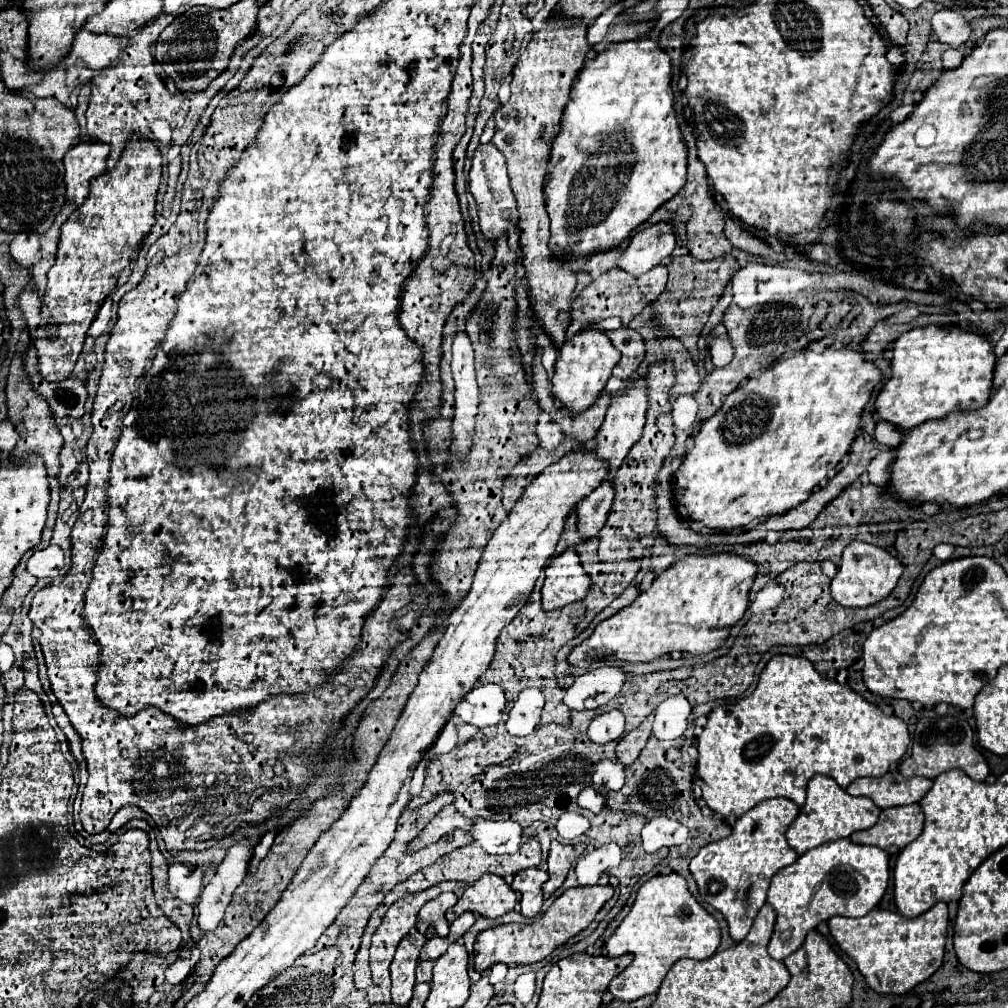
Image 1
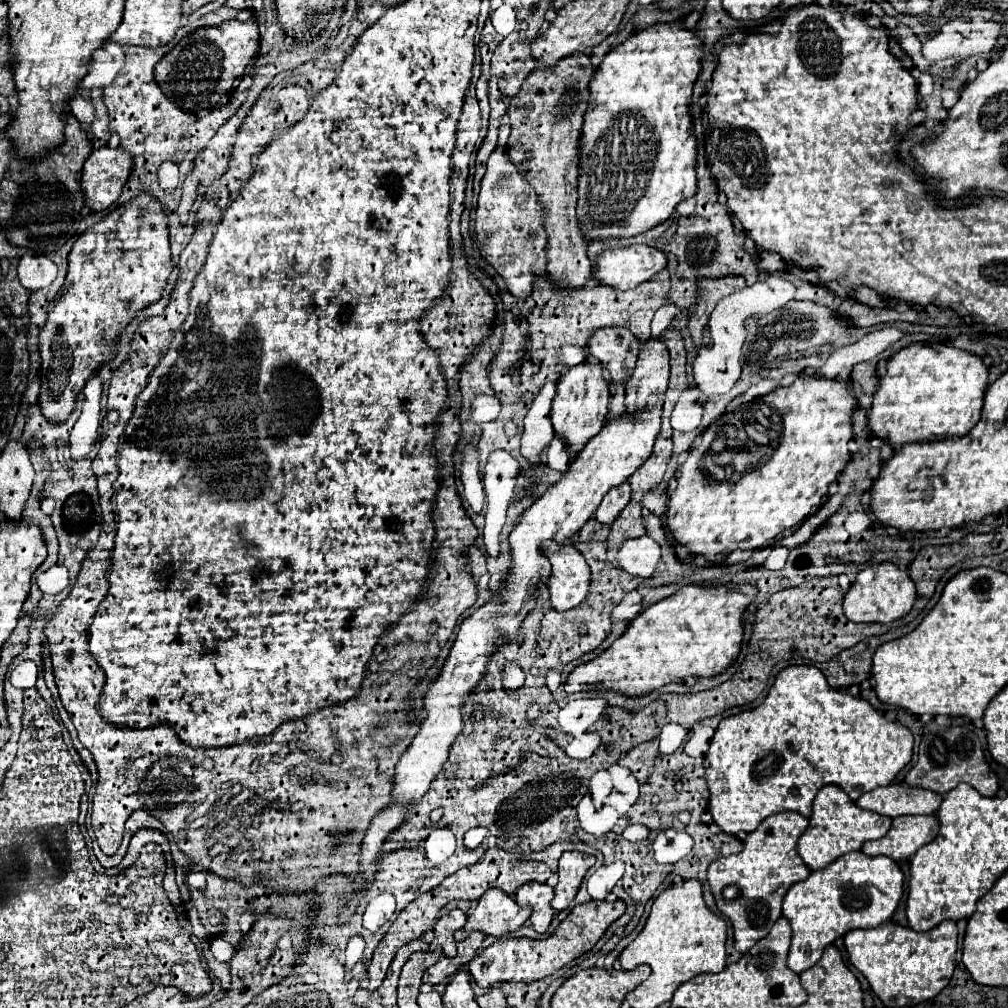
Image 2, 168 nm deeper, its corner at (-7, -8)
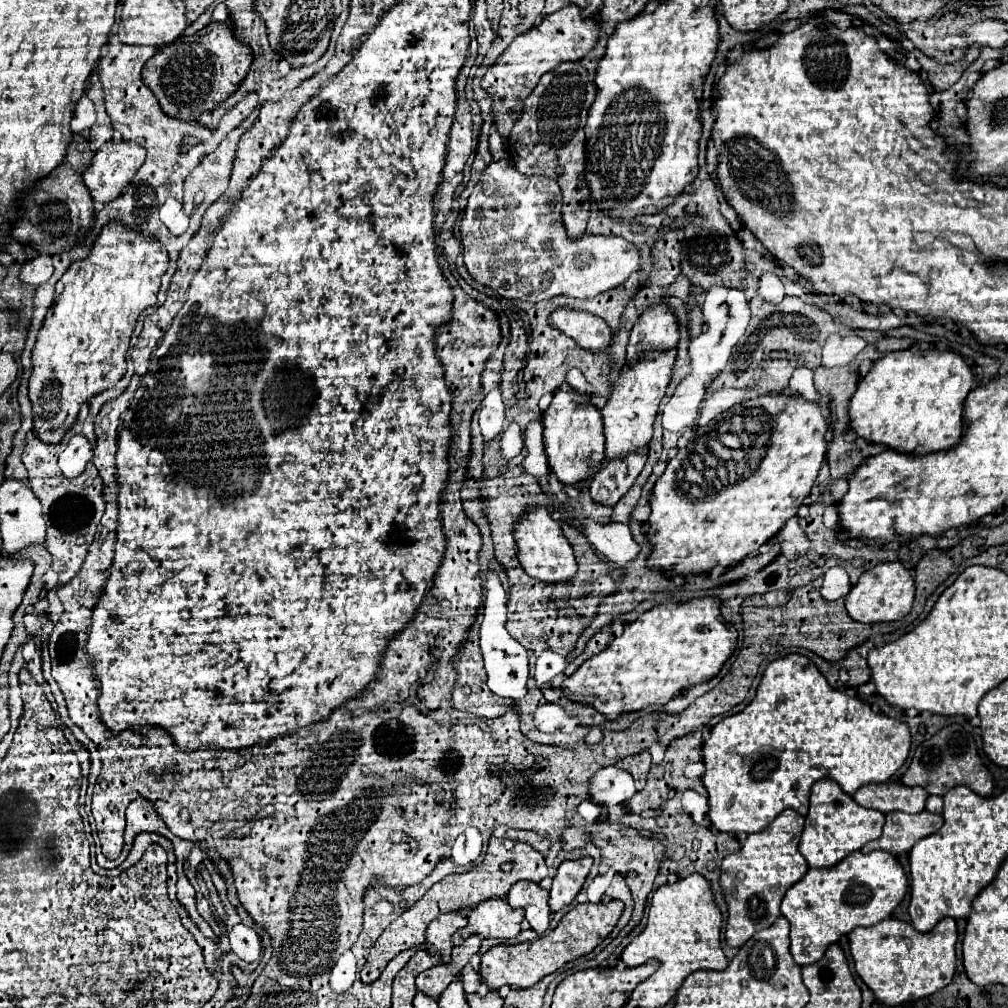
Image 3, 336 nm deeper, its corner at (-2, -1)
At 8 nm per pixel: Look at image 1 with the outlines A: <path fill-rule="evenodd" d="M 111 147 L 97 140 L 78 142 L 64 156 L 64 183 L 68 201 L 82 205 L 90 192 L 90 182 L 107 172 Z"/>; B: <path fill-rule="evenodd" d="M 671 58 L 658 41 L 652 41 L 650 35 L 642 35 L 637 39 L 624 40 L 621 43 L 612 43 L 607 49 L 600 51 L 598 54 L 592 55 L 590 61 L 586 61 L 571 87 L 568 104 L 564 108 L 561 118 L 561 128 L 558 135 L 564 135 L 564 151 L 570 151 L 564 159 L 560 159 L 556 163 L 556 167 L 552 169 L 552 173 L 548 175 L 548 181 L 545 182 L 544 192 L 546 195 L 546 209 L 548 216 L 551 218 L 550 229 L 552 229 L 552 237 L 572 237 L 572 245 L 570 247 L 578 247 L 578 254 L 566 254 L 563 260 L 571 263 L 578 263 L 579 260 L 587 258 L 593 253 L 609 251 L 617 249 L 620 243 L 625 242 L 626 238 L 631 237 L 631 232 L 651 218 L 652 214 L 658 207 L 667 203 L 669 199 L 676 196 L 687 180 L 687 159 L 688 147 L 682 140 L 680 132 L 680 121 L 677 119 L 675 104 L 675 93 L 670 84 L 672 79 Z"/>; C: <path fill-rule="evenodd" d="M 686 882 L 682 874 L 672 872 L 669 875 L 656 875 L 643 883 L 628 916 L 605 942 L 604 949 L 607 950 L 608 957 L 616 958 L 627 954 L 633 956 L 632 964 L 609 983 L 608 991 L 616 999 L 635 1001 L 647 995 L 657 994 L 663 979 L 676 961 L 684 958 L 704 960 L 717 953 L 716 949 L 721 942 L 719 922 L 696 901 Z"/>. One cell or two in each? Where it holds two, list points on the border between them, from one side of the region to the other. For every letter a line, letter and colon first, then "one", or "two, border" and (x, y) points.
A: one
B: one
C: one

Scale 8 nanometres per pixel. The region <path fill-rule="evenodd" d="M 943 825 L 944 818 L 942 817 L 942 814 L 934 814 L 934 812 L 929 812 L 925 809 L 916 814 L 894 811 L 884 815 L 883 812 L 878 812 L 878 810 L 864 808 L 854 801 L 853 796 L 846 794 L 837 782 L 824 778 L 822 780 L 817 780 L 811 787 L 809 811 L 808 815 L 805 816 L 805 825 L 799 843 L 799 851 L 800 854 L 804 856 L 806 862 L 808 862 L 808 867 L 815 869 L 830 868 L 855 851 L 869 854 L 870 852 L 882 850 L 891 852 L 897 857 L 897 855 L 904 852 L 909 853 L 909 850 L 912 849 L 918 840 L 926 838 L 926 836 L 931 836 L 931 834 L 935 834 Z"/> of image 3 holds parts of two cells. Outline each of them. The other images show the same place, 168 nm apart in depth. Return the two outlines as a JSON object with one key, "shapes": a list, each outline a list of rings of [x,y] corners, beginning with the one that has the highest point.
{"shapes":[[[[817,780],[811,787],[809,811],[805,816],[799,851],[809,868],[830,868],[855,851],[861,851],[871,840],[882,835],[885,815],[878,810],[859,806],[834,780]]],[[[925,809],[916,814],[889,812],[885,815],[882,835],[865,844],[861,852],[869,854],[882,850],[891,852],[897,857],[904,852],[909,853],[918,840],[935,834],[943,825],[942,814],[934,814]]]]}

